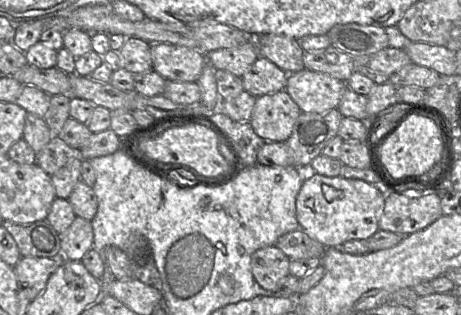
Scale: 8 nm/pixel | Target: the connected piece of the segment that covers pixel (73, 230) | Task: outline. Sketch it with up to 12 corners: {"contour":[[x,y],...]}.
{"contour":[[76,217],[61,235],[63,259],[81,261],[93,248],[91,221]]}

